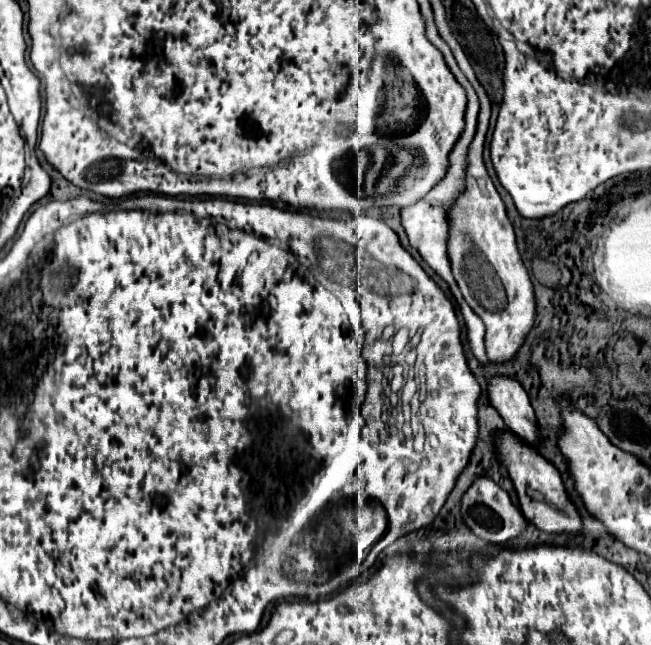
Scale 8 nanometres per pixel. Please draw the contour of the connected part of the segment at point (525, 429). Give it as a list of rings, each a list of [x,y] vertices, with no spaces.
[[[490,376],[486,390],[490,406],[498,410],[506,426],[512,432],[516,432],[522,440],[536,444],[538,442],[536,416],[524,388],[508,376]]]

